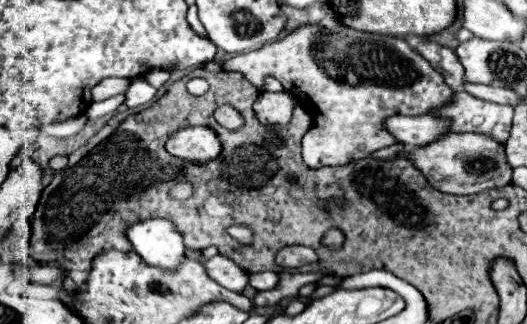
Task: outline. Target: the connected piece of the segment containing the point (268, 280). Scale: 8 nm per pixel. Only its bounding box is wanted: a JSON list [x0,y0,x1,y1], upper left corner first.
[250,271,278,289]

